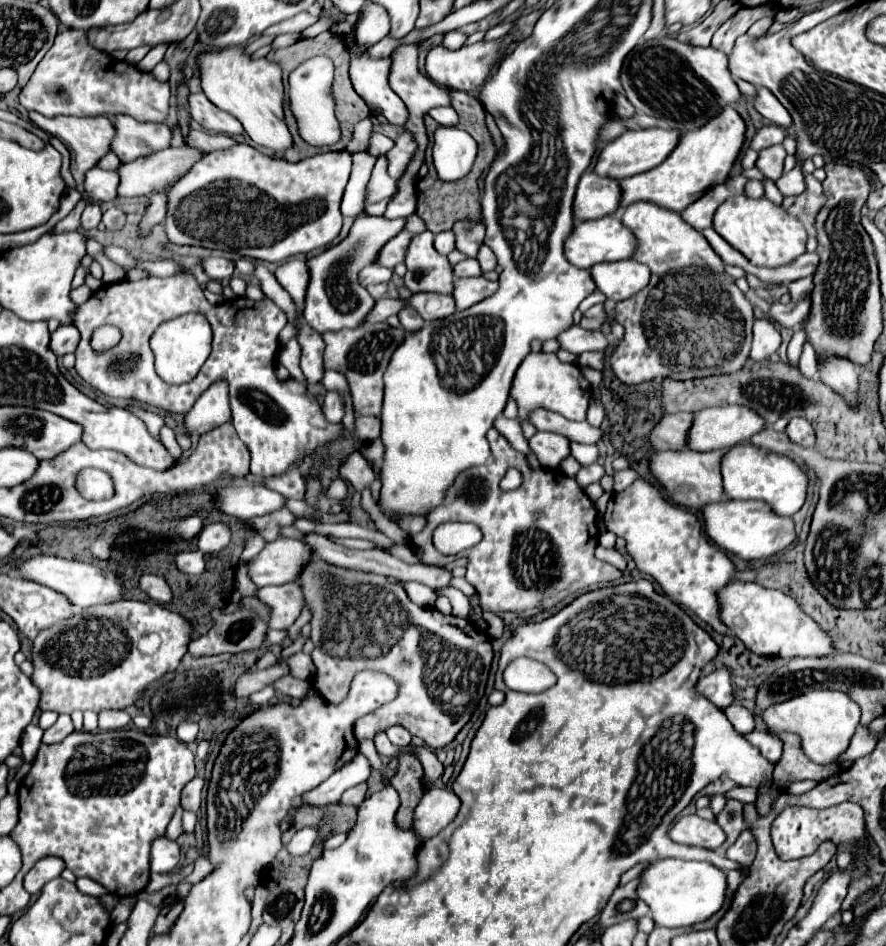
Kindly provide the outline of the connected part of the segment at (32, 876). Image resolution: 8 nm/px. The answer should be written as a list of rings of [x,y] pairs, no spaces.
[[[44,856],[44,860],[38,860],[38,864],[34,864],[34,868],[26,874],[24,888],[30,894],[38,894],[42,890],[42,886],[52,878],[58,878],[64,868],[66,868],[64,860],[60,860],[56,856],[54,858],[52,856]]]

